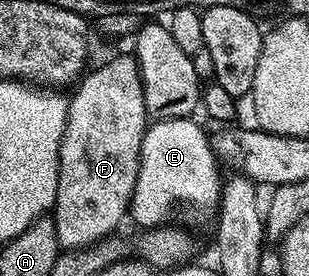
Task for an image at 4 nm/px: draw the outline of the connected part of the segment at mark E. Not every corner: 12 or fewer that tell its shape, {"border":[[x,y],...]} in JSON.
{"border":[[194,117],[141,140],[139,228],[218,207],[221,166]]}

